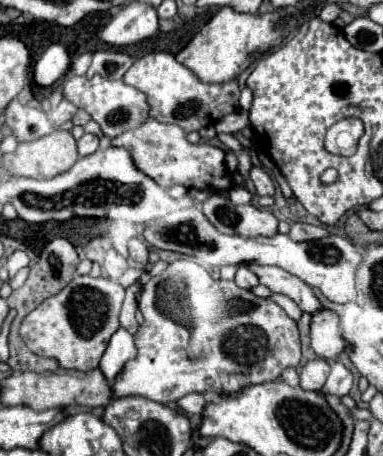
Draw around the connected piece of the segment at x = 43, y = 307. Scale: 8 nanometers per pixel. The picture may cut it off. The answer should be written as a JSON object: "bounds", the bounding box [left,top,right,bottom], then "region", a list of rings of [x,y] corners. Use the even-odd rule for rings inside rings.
{"bounds":[20,276,124,370],"region":[[[76,276],[56,296],[46,298],[24,318],[20,336],[34,354],[54,358],[64,370],[96,370],[112,334],[118,330],[122,300],[124,288],[118,282],[108,278]]]}

